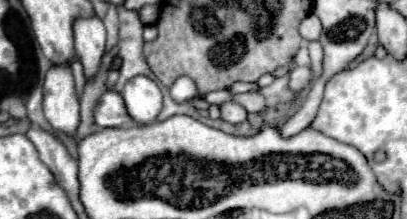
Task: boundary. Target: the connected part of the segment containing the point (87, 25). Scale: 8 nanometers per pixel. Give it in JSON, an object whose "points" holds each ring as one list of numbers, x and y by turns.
{"points":[[80,17,74,21,74,49,90,79,100,67,106,49,106,29,100,17]]}

